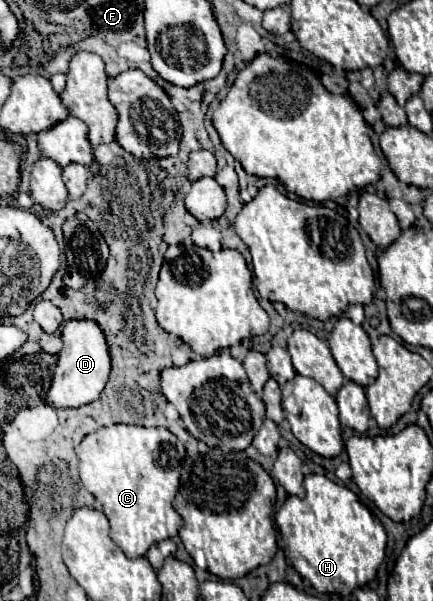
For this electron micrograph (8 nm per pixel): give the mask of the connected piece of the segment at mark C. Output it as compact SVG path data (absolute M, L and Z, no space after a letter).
M112 424L86 434L76 448L82 486L102 504L110 520L110 538L128 558L146 556L152 544L174 538L184 524L172 508L182 470L176 444L176 436L166 428Z

